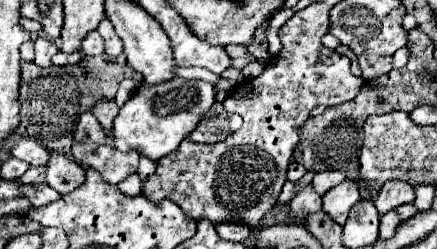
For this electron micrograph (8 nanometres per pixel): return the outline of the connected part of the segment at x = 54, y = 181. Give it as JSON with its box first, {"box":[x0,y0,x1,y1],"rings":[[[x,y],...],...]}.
{"box":[45,153,85,195],"rings":[[[51,153],[45,173],[49,187],[53,187],[59,195],[67,195],[85,183],[85,169],[59,153]]]}

